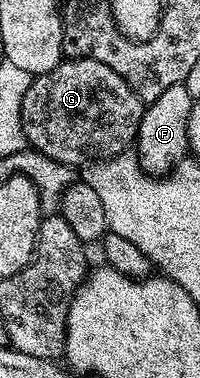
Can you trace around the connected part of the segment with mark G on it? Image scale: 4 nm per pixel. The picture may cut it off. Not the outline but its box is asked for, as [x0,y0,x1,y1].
[21,58,145,166]

